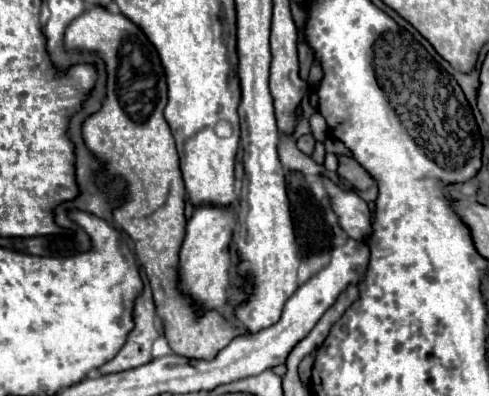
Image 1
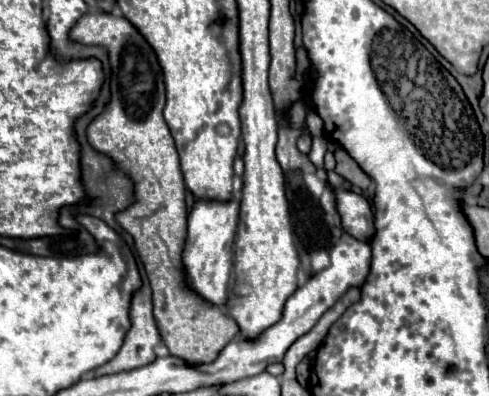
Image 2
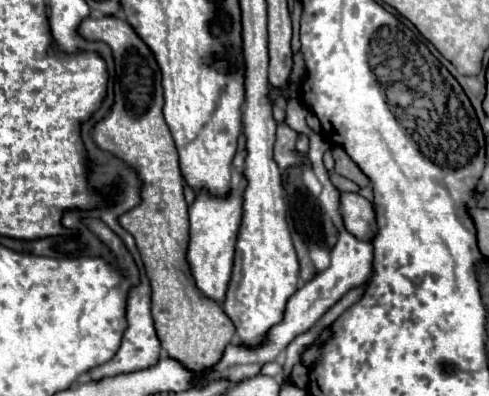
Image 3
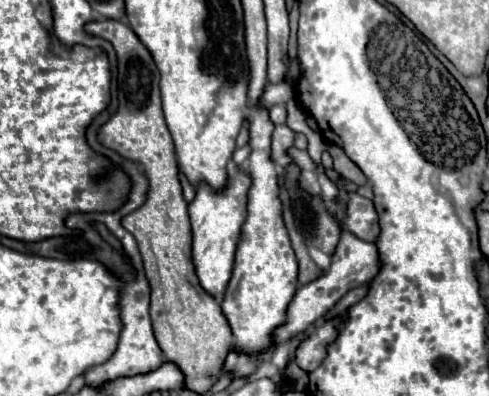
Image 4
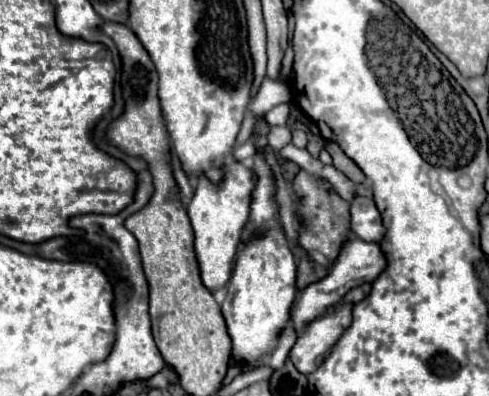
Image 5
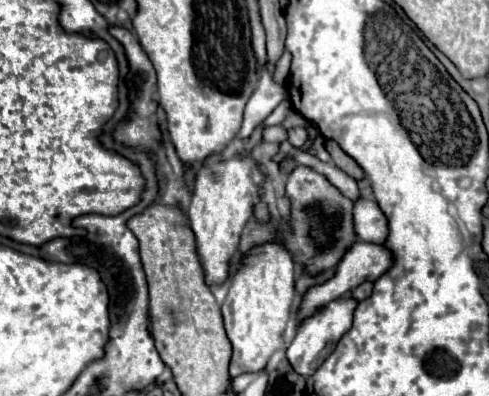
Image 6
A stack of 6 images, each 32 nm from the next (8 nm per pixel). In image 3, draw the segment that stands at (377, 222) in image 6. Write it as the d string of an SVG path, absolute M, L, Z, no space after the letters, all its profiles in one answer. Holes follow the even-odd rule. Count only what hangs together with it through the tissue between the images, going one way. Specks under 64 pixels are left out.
M340 192L340 212L344 228L358 240L370 242L376 234L376 218L372 204L354 192Z

